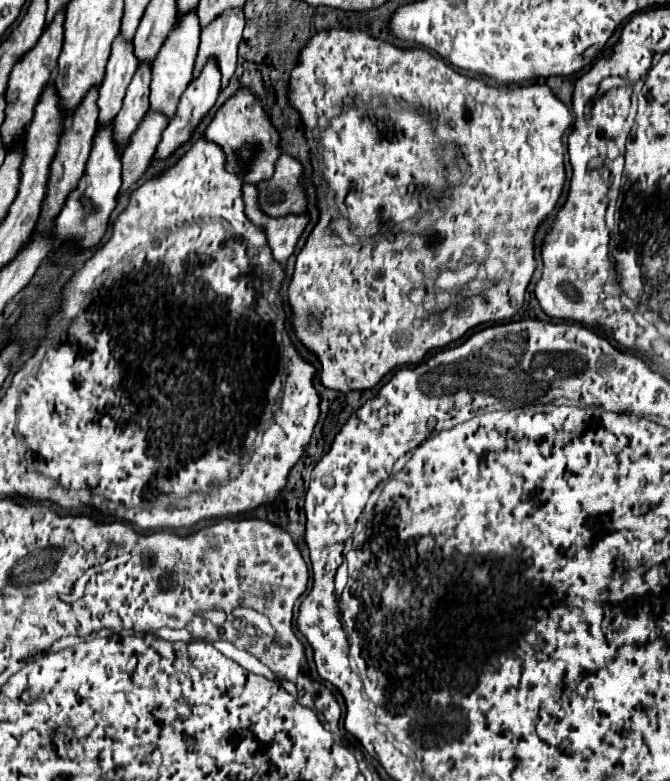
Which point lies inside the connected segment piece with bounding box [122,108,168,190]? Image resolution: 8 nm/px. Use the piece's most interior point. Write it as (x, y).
(137, 155)

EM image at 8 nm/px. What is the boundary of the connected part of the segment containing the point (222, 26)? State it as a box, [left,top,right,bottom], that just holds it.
[194,8,244,88]

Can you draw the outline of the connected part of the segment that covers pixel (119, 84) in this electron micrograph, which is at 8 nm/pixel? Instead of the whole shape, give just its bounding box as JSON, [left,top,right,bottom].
[98,34,138,122]

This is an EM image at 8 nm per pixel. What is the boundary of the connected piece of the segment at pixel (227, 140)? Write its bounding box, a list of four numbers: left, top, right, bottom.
[206,86,282,184]

